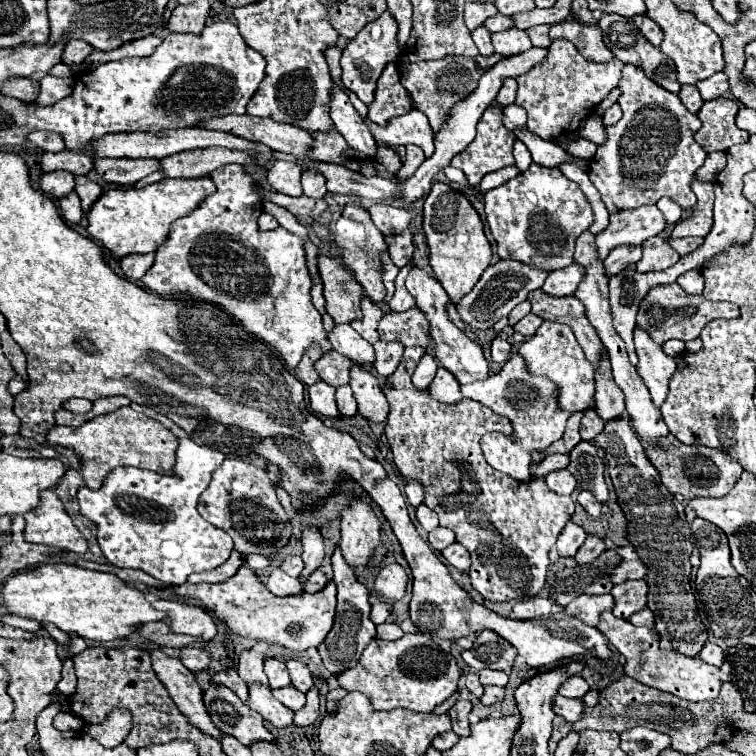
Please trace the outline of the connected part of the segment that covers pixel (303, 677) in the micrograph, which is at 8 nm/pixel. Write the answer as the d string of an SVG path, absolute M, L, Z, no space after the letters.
M287 660L287 670L289 670L289 676L291 676L291 684L297 690L307 692L313 686L313 676L311 676L311 672L307 670L307 666L303 662Z

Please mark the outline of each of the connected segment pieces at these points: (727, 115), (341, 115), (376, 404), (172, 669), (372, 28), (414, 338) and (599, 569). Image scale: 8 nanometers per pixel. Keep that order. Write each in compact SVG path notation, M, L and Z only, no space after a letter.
M715 98L703 102L699 110L699 120L703 126L697 130L695 140L705 152L725 152L733 144L747 142L749 134L735 126L735 114L739 112L739 104L731 98Z
M333 86L333 98L331 98L331 118L335 122L335 128L345 138L345 142L361 152L367 154L367 158L377 160L377 142L371 136L369 128L365 126L363 118L357 114L357 110L351 106L345 92L341 92L337 86Z
M355 364L351 368L351 382L349 382L355 400L359 404L359 414L373 422L385 422L389 414L389 404L381 390L377 376L367 370L363 364Z
M153 648L149 654L151 654L151 666L157 678L165 684L177 708L189 718L193 726L213 736L215 740L221 740L221 732L211 722L203 706L203 696L201 696L203 692L199 684L195 682L195 676L177 658L167 656L161 648Z
M385 12L383 16L379 16L375 22L369 22L367 26L363 26L363 30L345 46L343 56L341 56L341 68L343 68L343 84L355 92L365 104L369 104L373 100L373 92L375 92L375 82L381 76L383 68L387 66L387 62L397 60L399 56L399 48L397 48L397 40L395 40L395 32L397 32L397 24L393 20L393 16L389 12Z
M419 308L401 314L385 312L379 322L379 340L399 340L403 346L429 346L429 322Z
M615 548L605 550L595 562L587 566L565 568L555 576L553 584L553 600L561 606L567 606L579 594L607 594L611 592L611 570L619 566L623 558Z

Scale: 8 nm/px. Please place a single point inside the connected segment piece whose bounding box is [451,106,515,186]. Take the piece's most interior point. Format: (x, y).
(491, 149)

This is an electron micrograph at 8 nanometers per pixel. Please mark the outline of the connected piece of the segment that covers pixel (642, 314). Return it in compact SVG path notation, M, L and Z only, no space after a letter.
M667 284L667 286L655 286L643 298L637 314L637 326L643 328L657 344L663 344L669 338L689 342L697 338L705 328L705 324L711 322L713 318L739 318L739 314L741 314L739 308L731 302L711 302L705 296L687 294L679 284Z

